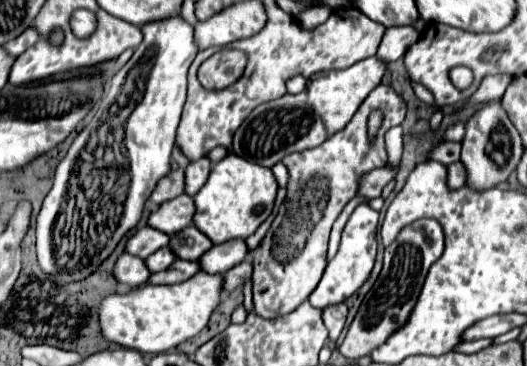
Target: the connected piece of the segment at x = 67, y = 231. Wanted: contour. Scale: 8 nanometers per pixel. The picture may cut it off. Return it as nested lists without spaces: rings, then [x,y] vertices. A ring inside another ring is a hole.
[[[174,16],[170,20],[150,22],[142,26],[142,34],[142,44],[134,50],[134,56],[114,74],[112,84],[104,94],[98,112],[94,114],[90,124],[74,138],[70,150],[60,160],[56,168],[54,186],[48,192],[48,198],[44,200],[42,210],[38,214],[38,264],[56,284],[72,284],[78,280],[86,280],[86,276],[96,272],[102,266],[102,262],[114,252],[118,242],[132,228],[138,226],[154,186],[171,169],[176,131],[186,100],[186,72],[198,52],[194,46],[194,28],[186,24],[182,16]],[[122,116],[128,116],[124,134],[120,142],[114,142],[116,132],[120,132],[114,126],[114,120]]]

